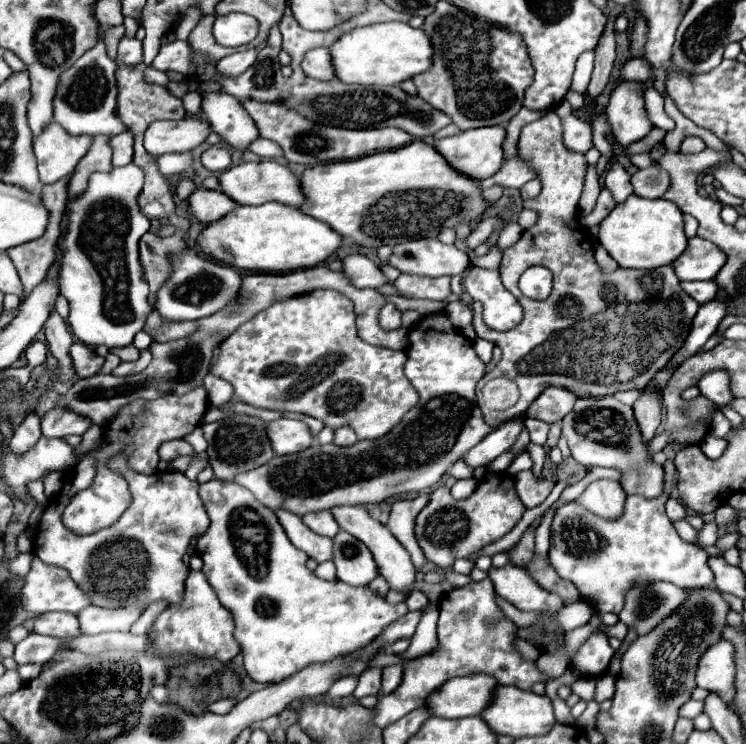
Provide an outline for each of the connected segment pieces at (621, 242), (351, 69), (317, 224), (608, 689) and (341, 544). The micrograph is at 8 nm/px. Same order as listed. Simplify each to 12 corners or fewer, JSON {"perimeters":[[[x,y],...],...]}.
{"perimeters":[[[632,194],[600,222],[622,268],[658,268],[684,252],[682,212]],[[406,22],[356,28],[330,52],[348,84],[398,86],[432,66]],[[238,206],[204,254],[252,272],[322,264],[344,238],[300,208]],[[606,672],[596,678],[596,702],[610,700],[616,676]],[[340,530],[334,538],[336,578],[366,586],[378,572],[366,544]]]}

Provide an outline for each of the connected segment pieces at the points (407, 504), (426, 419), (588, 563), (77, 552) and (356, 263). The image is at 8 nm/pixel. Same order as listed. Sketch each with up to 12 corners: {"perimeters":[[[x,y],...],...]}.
{"perimeters":[[[430,494],[396,500],[390,508],[390,532],[414,556],[426,564],[416,544],[414,518]],[[444,312],[408,330],[420,400],[380,440],[236,476],[298,516],[432,488],[490,432]],[[668,494],[628,496],[618,520],[556,510],[548,552],[596,612],[636,582],[714,584],[678,536]],[[74,472],[34,552],[94,606],[184,598],[208,530],[198,482],[128,474],[132,504],[90,536],[60,516],[96,472]],[[362,254],[342,260],[356,288],[386,284],[382,270]]]}

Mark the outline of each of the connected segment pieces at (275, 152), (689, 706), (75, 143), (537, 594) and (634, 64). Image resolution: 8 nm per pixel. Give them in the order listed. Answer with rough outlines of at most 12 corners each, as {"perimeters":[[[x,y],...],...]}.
{"perimeters":[[[266,138],[254,140],[248,150],[260,158],[282,158],[280,146]],[[688,700],[680,708],[682,718],[696,718],[704,710],[702,702]],[[52,122],[34,140],[40,180],[70,176],[92,136]],[[490,568],[496,594],[518,610],[562,608],[524,568]],[[628,60],[622,68],[624,80],[652,80],[648,60]]]}

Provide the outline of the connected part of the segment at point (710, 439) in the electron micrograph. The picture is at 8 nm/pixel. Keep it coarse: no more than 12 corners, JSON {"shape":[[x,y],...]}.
{"shape":[[710,434],[700,444],[704,454],[718,458],[728,446],[726,438]]}

